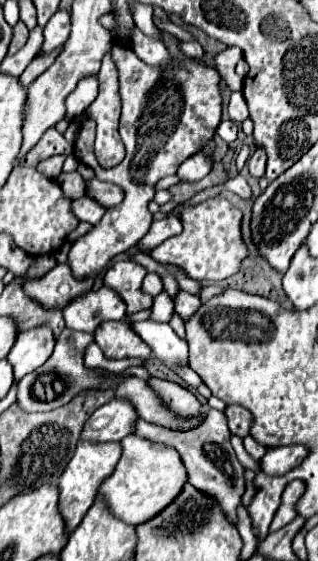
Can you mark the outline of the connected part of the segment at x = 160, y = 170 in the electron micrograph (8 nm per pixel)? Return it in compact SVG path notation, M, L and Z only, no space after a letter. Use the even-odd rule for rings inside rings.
M114 45L112 47L112 59L118 67L118 81L120 81L120 97L121 97L121 116L119 121L119 134L126 145L126 157L120 165L112 167L112 169L104 169L98 165L96 155L94 155L94 135L96 135L96 123L86 119L82 123L82 129L78 133L78 139L74 143L74 153L76 157L86 163L88 167L92 167L96 171L96 177L108 183L114 183L118 187L124 189L126 199L118 205L118 207L110 207L106 211L106 215L102 217L102 221L98 225L94 225L92 231L88 231L84 237L80 237L70 253L68 253L68 265L74 271L74 277L84 279L84 277L92 277L98 275L106 269L106 265L118 255L128 251L132 245L136 245L150 229L152 223L152 213L148 211L148 201L152 201L154 197L154 183L160 181L166 175L174 175L178 165L182 163L182 159L188 159L190 155L194 155L194 151L198 151L198 147L212 139L220 119L222 119L222 97L218 91L218 71L212 67L204 67L196 61L174 61L166 67L150 67L146 65L142 59L138 59L134 55L134 51L124 51L124 47Z

